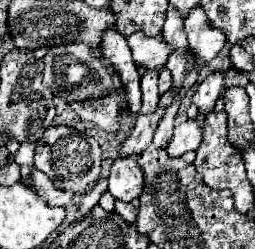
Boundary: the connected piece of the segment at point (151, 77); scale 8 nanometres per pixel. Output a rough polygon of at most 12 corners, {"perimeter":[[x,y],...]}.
{"perimeter":[[146,71],[142,83],[142,111],[158,105],[158,71]]}

